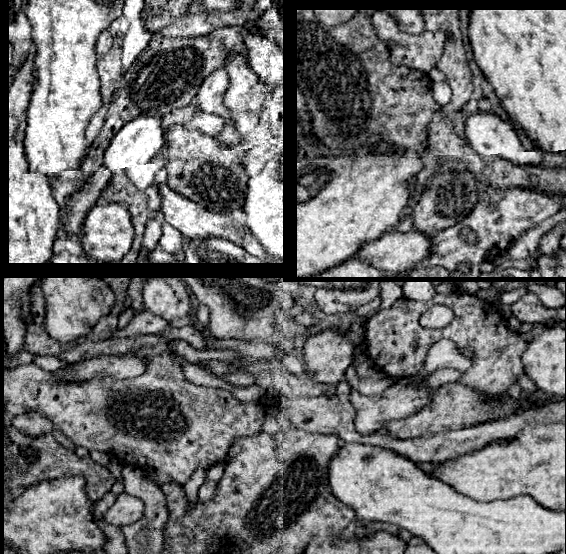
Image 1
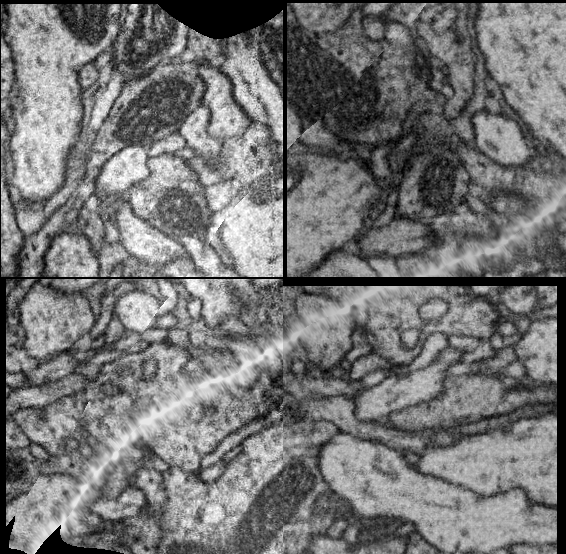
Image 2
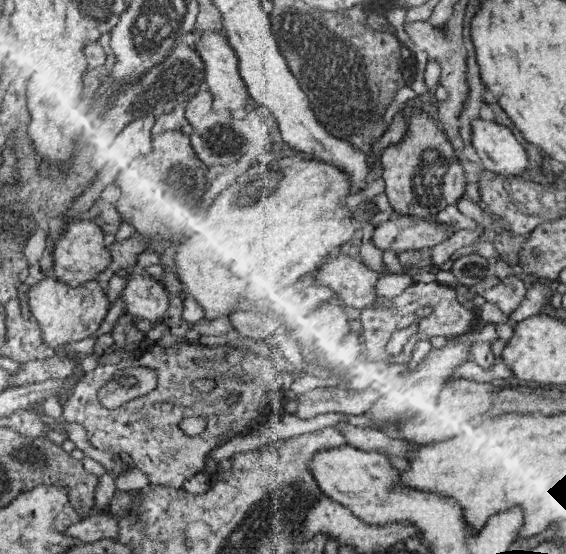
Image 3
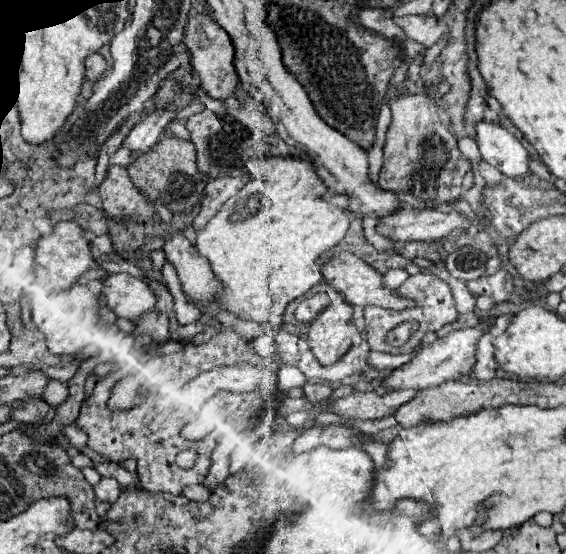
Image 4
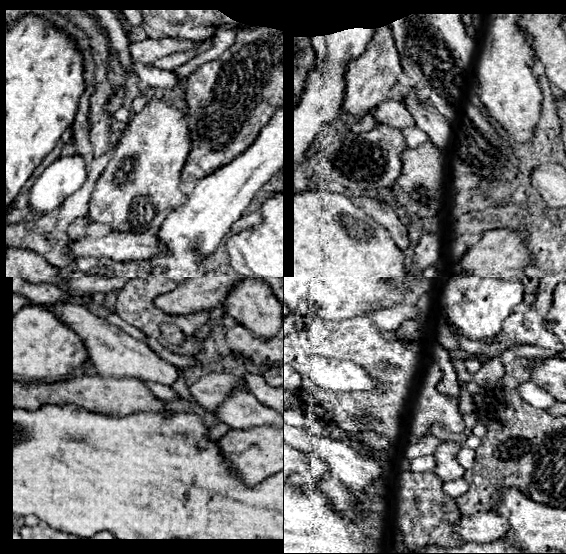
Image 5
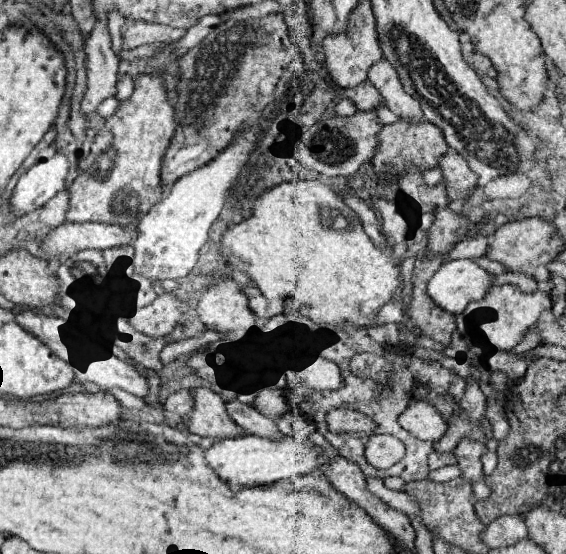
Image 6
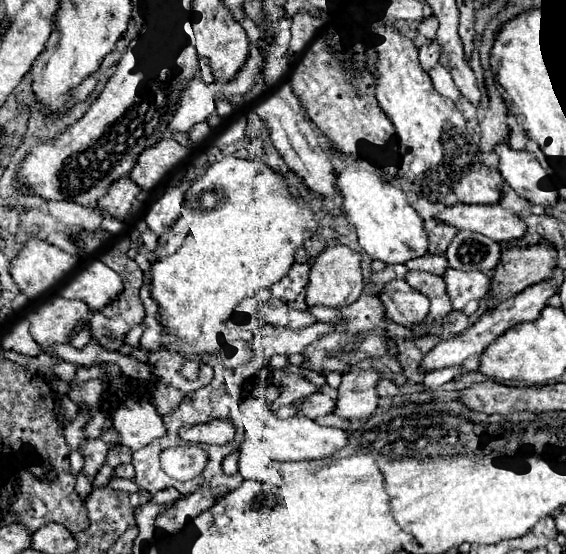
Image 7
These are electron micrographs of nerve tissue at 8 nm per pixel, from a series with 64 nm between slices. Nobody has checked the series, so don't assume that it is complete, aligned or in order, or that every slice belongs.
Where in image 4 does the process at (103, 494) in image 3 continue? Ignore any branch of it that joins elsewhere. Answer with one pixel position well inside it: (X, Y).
(108, 491)

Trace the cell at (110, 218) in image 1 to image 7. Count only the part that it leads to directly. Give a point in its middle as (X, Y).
(48, 275)

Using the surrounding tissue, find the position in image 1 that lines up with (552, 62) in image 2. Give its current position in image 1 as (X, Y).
(552, 74)

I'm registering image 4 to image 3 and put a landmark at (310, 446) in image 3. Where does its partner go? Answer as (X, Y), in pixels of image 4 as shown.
(302, 447)

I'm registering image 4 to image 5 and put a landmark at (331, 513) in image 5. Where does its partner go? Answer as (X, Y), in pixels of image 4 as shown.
(264, 523)

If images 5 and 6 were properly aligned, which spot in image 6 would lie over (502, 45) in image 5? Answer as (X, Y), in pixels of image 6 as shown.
(514, 35)

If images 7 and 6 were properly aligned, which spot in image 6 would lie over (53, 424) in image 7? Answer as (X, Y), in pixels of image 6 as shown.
(505, 421)

